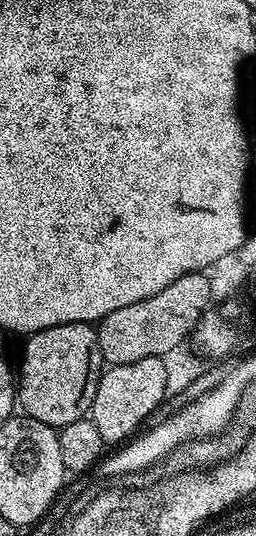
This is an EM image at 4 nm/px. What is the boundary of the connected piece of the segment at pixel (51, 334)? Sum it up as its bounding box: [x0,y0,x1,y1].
[17,323,105,429]

